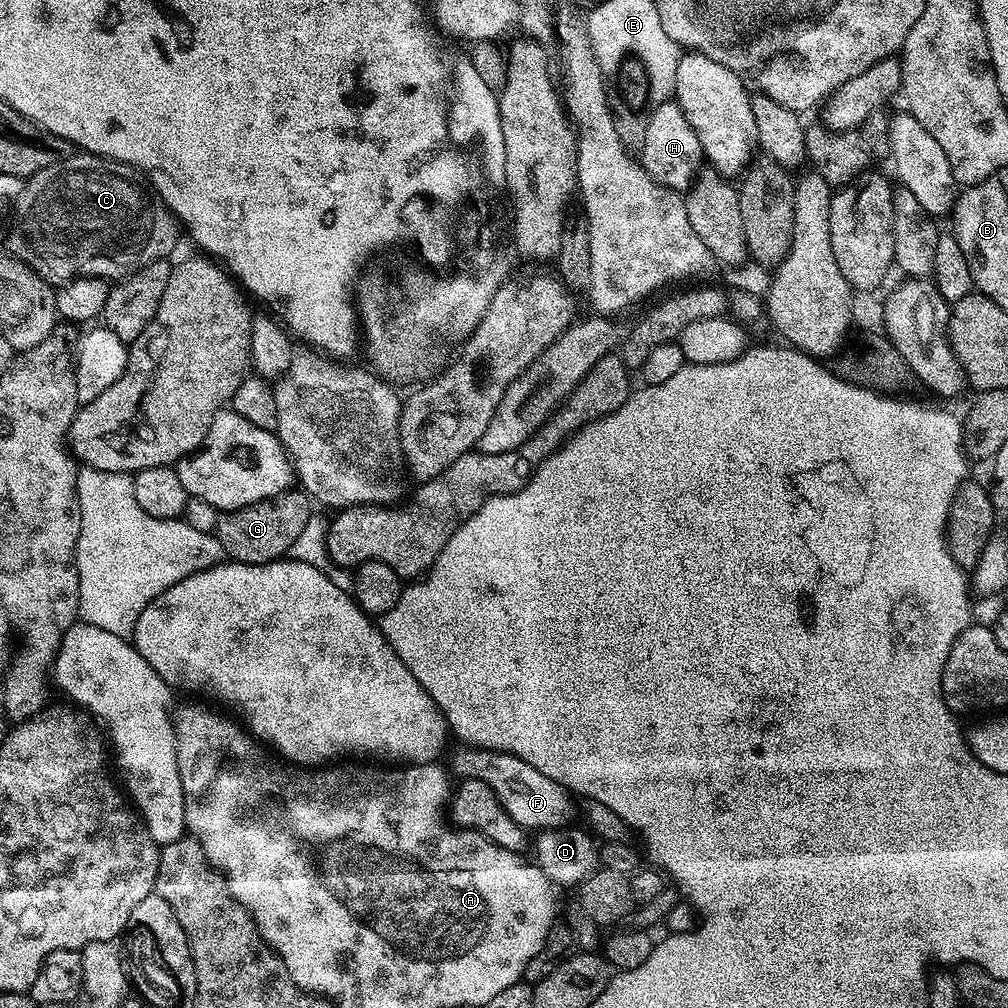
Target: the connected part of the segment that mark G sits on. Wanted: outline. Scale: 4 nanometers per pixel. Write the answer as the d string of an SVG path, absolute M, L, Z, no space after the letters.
M289 490L277 496L254 502L250 506L220 512L215 536L222 542L224 555L238 564L268 564L287 557L297 547L306 530L306 522L314 514L314 504L307 492Z

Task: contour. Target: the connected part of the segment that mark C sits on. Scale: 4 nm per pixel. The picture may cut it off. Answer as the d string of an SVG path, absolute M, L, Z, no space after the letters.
M69 154L64 159L54 162L54 166L40 168L24 180L22 194L18 194L16 203L10 213L8 228L7 255L22 261L27 268L37 272L39 276L53 286L68 284L78 276L97 276L109 282L119 282L126 276L145 268L150 262L163 260L171 257L171 252L176 248L176 228L178 232L178 221L172 211L161 202L159 196L150 187L149 181L141 173L129 164L120 164L116 160L104 160L101 156L89 156L87 154Z

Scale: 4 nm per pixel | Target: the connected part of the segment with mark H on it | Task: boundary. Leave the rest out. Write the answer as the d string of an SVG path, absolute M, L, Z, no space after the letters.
M675 99L665 104L657 104L647 113L646 142L638 150L640 165L662 186L674 189L681 194L687 193L699 171L702 162L702 153L698 134L694 134L694 126L686 122L686 114L682 114L680 105Z

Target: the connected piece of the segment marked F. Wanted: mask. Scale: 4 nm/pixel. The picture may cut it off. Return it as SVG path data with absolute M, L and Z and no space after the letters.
M460 746L452 756L452 768L453 773L457 772L457 777L486 782L502 810L510 814L510 818L514 818L514 822L518 822L518 826L526 830L559 828L569 823L568 789L554 782L554 778L546 778L546 774L534 770L534 766L522 762L522 758L514 754L494 752L490 748Z

